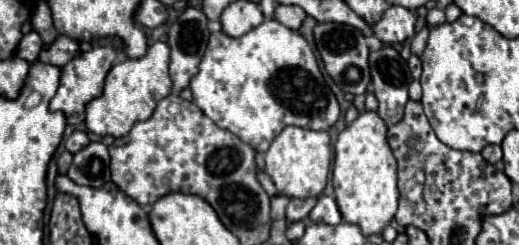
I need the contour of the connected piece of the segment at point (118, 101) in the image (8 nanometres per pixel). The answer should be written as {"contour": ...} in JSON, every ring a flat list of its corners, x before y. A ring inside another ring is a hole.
{"contour":[[157,41,149,47,147,55,141,59,125,59,111,67,105,79,101,97,95,97,85,107,85,125,95,135,125,137,137,121,145,121,153,115,157,103,171,93,169,79,169,45]]}

